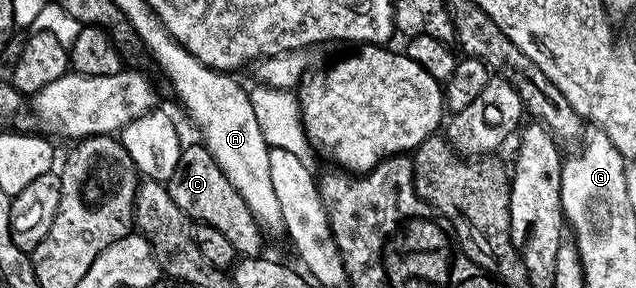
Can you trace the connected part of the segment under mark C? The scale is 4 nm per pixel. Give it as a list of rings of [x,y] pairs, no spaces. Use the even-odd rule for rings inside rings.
[[[201,142],[183,146],[180,161],[176,161],[176,169],[172,169],[172,177],[165,180],[172,201],[185,213],[191,221],[207,223],[212,229],[224,233],[232,244],[232,249],[242,257],[258,257],[263,254],[262,235],[264,228],[250,211],[244,197],[233,187],[232,182],[213,159],[212,153]]]

